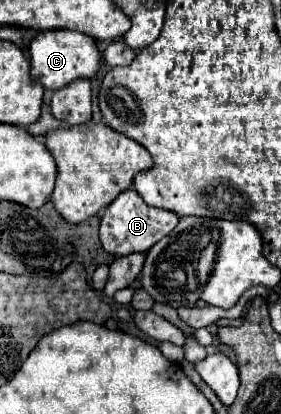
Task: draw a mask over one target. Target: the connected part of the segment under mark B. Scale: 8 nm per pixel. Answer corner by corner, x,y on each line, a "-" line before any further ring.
123,190
107,208
101,218
101,244
107,252
115,256
127,256
131,252
145,252
155,242
165,238
179,222
179,216
163,210
163,208
151,208
147,206
141,196
135,190

